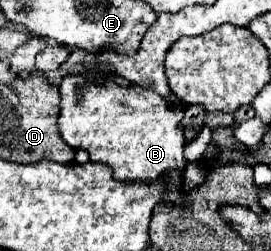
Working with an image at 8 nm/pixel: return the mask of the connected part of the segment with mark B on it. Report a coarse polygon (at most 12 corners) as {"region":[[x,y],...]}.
{"region":[[83,75],[59,83],[59,135],[117,181],[173,173],[179,99]]}

